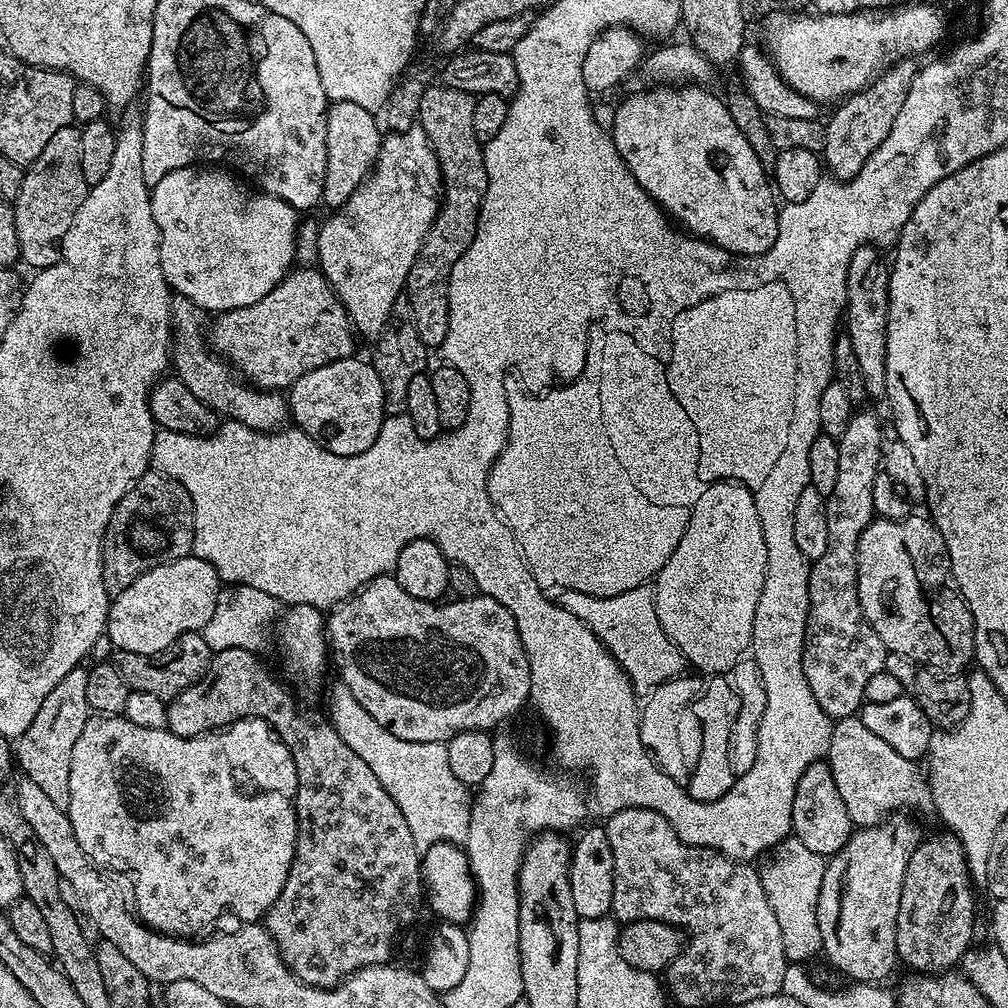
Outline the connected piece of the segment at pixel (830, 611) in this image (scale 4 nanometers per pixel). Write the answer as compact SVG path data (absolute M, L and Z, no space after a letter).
M853 411L846 434L838 437L838 478L834 494L826 498L826 527L830 530L830 546L822 558L811 561L808 574L808 617L802 650L802 670L818 706L833 721L855 716L865 703L866 685L874 674L885 671L889 651L882 638L874 634L870 622L862 614L858 600L858 566L856 551L862 530L876 516L874 510L874 478L882 471L880 449L886 433L872 412Z

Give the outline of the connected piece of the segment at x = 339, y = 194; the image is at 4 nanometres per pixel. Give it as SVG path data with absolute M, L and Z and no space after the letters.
M335 102L329 107L328 117L326 118L326 178L324 179L324 198L322 201L323 207L328 207L328 210L338 210L350 198L350 194L354 194L354 190L358 190L358 186L362 186L365 178L372 175L372 168L376 165L376 159L380 153L380 141L382 139L382 131L376 125L377 117L364 106L357 106L355 102Z

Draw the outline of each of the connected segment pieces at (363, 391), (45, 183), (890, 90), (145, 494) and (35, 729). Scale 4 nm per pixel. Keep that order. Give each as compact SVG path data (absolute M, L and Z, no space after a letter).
M356 359L318 366L318 370L302 374L302 378L298 378L298 382L294 382L286 392L295 427L339 456L353 456L370 450L378 438L378 430L382 430L386 423L382 381L376 367L367 359Z
M69 126L58 130L46 142L42 154L34 158L34 162L24 168L22 190L14 198L14 226L18 226L18 242L20 243L20 260L28 263L32 270L49 268L58 262L60 257L60 240L70 230L70 222L74 222L74 214L78 214L78 206L86 198L90 185L82 178L82 138L80 128Z
M912 58L897 59L887 65L861 92L855 92L835 105L836 113L824 124L826 142L822 153L823 163L835 179L852 180L854 174L862 170L866 158L870 158L870 154L882 146L886 134L890 134L890 126L894 126L906 102L906 94L910 94L910 82L914 82L918 71L916 62Z
M149 470L113 510L104 535L104 584L113 597L134 578L159 564L189 555L194 542L194 506L186 486L172 476Z
M87 667L70 670L70 674L66 674L66 678L46 694L42 706L38 706L38 714L34 714L34 722L30 722L23 734L14 740L14 760L19 771L24 771L23 775L30 782L35 782L54 806L63 809L67 809L70 802L70 758L74 755L74 742L78 742L90 718L87 681Z

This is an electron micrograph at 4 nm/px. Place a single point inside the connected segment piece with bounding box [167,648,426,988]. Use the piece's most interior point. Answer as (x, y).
(355, 880)

